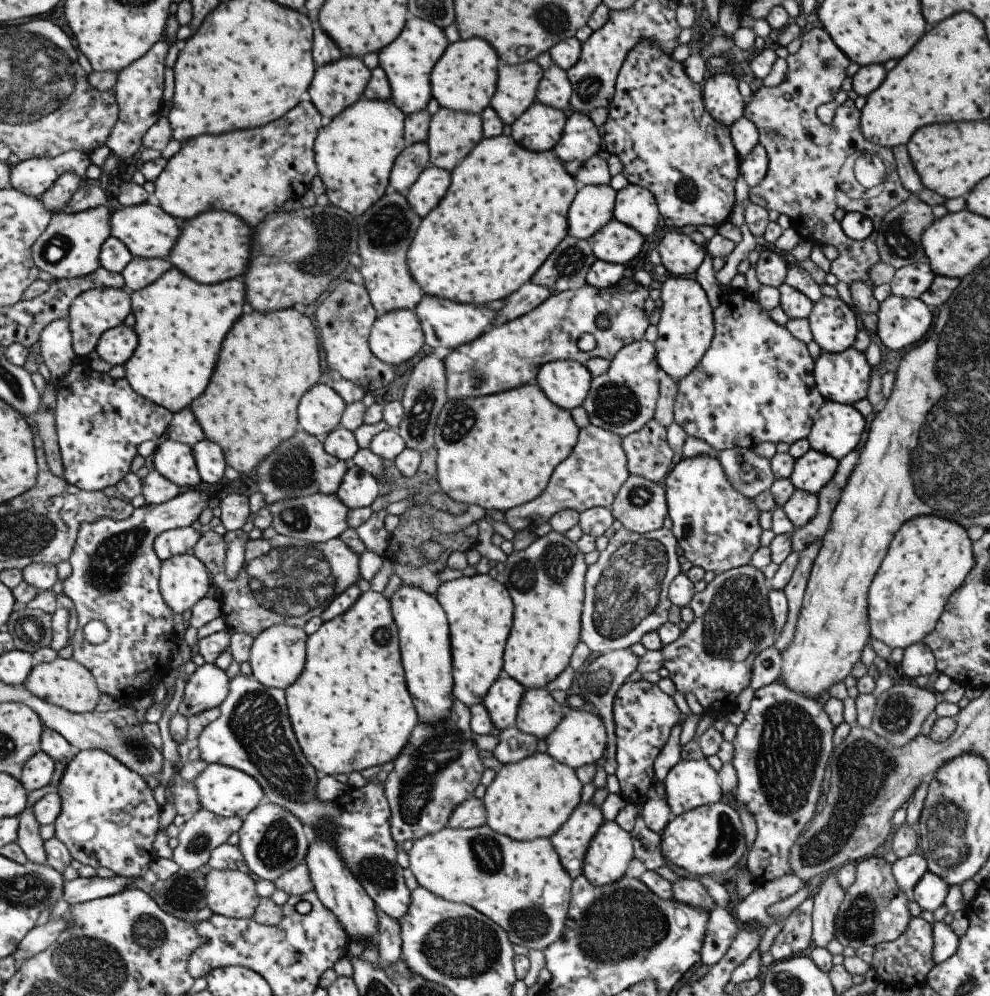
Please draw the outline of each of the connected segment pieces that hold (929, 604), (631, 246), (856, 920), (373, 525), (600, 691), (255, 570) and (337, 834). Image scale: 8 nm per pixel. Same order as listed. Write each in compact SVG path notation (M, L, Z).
M938 516L911 518L897 530L867 594L867 620L871 639L884 642L889 648L904 649L919 643L935 628L949 595L963 582L974 565L972 542L965 532L966 529L956 522Z
M613 218L590 237L591 252L596 259L621 266L633 260L645 242L642 234Z
M867 857L857 861L854 881L844 890L844 897L837 909L834 924L834 939L841 946L859 948L875 946L877 943L895 940L906 928L912 917L908 909L908 893L904 893L895 882L891 864L883 857Z
M382 509L373 511L371 516L356 528L357 537L363 541L365 548L381 558L387 556L391 541L391 534L383 527L386 514Z
M629 648L601 653L599 657L576 672L571 685L566 690L567 695L578 694L584 702L589 702L597 710L598 717L603 721L606 730L607 746L609 747L615 745L612 702L617 689L625 682L625 678L636 670L638 658L631 653Z
M209 530L195 545L193 553L207 566L213 583L222 591L223 619L231 633L245 633L254 639L271 625L302 627L309 618L320 616L328 602L360 577L358 554L339 537L322 543L307 543L283 535L270 539L249 539L244 563L233 579L225 575L226 537Z
M241 674L232 678L230 693L227 700L220 706L221 716L212 722L194 743L199 748L201 759L211 763L227 765L244 771L245 774L256 779L263 788L265 799L270 803L284 808L295 815L309 835L323 833L326 826L332 827L332 835L328 838L335 847L339 858L347 870L360 882L369 898L375 903L377 910L384 912L392 919L402 917L409 906L410 892L405 886L402 877L402 868L395 861L396 842L390 835L390 808L384 795L383 783L371 779L358 789L347 788L340 796L332 801L319 801L315 796L315 769L307 762L298 742L287 713L287 697L283 689L273 689L263 686L253 675L250 677Z

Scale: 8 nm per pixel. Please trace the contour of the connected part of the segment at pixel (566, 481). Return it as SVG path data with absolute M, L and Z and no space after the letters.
M589 424L579 429L577 442L569 456L553 469L541 494L525 504L506 510L503 513L504 522L514 532L523 528L532 530L547 522L556 512L565 509L576 510L578 513L591 507L609 509L619 487L629 476L620 440L620 436L595 425Z

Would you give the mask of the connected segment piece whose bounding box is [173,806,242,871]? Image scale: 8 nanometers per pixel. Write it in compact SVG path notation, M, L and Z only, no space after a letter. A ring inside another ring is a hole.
M201 806L183 824L173 860L181 869L188 871L205 868L209 865L213 851L225 844L233 832L238 832L241 825L240 818L222 817Z

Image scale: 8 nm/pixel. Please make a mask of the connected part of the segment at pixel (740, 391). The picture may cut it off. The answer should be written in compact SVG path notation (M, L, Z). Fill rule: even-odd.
M743 291L723 292L723 298L720 298L719 305L716 308L712 308L712 317L714 333L712 334L708 349L701 357L701 360L693 367L693 370L691 370L687 376L676 381L678 391L672 406L673 420L683 429L687 437L701 439L717 452L733 447L752 449L753 446L760 442L773 442L775 445L779 444L779 442L787 442L787 444L790 445L797 442L797 439L805 439L809 434L811 425L817 420L818 410L820 409L820 404L823 402L821 393L817 390L814 381L814 360L811 359L811 356L807 353L806 344L793 338L791 333L783 325L776 324L769 317L767 311L760 307L757 300L749 298Z

